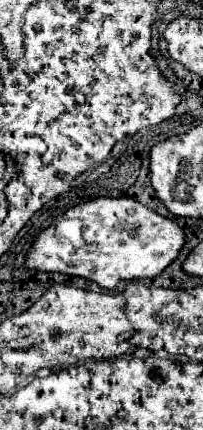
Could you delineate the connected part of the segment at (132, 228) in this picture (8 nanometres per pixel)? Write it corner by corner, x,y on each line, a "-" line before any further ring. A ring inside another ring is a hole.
96,198
78,204
62,214
62,218
76,218
82,222
84,246
74,248
64,236
57,236
56,224
48,226
26,254
26,270
32,272
62,272
94,280
102,288
116,288
120,280
142,280
158,276
180,252
184,232
180,226
146,208
132,198

